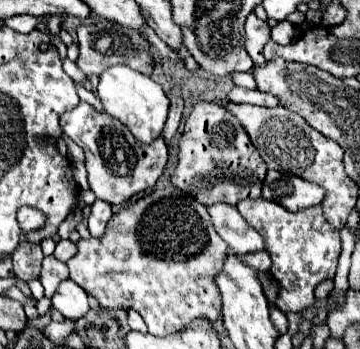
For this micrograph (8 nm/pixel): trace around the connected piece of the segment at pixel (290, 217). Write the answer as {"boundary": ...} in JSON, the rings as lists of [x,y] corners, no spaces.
{"boundary":[[[246,199],[240,201],[238,205],[240,215],[246,219],[248,225],[252,225],[264,239],[264,249],[268,251],[270,259],[272,259],[272,267],[270,267],[270,275],[278,281],[278,297],[276,297],[276,307],[284,313],[300,313],[304,309],[308,309],[314,303],[314,289],[318,283],[326,281],[326,279],[334,279],[336,275],[336,265],[338,265],[338,257],[340,257],[340,235],[338,229],[334,229],[324,213],[322,213],[322,205],[314,205],[310,209],[302,209],[302,211],[288,211],[282,205],[274,203],[274,201],[266,201],[266,199]]]}

